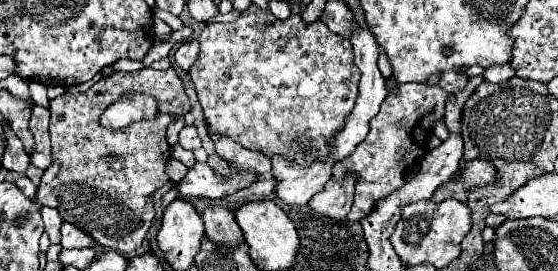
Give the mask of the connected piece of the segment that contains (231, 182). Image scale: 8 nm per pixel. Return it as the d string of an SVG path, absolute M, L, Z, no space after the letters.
M196 163L186 177L180 183L174 183L182 197L186 199L196 199L196 197L210 197L210 199L220 199L230 193L236 193L240 189L250 187L252 183L258 181L258 173L254 171L238 171L234 173L232 179L220 179L212 173L212 169L206 163Z

